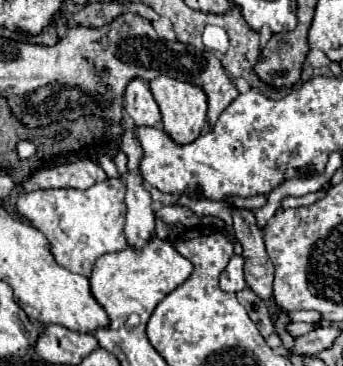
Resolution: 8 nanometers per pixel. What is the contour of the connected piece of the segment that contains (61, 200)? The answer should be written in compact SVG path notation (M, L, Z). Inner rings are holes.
M105 179L85 191L39 189L23 193L17 197L17 211L47 237L55 261L73 273L89 275L97 257L125 249L125 185L121 179Z

